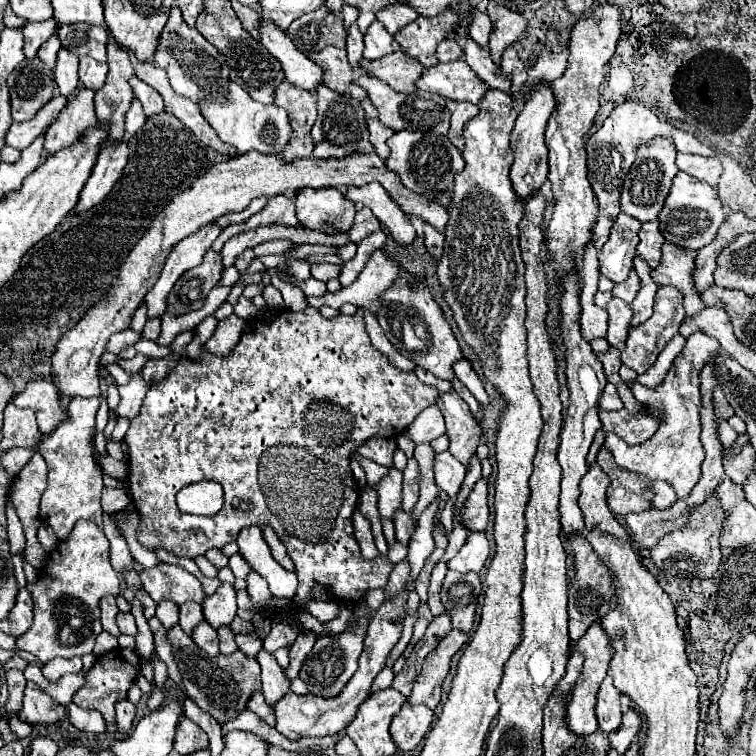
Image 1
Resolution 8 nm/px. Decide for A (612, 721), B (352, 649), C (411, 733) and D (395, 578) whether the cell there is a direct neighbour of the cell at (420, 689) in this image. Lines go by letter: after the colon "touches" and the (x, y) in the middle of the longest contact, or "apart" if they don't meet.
A: apart
B: apart
C: touches (419, 704)
D: apart

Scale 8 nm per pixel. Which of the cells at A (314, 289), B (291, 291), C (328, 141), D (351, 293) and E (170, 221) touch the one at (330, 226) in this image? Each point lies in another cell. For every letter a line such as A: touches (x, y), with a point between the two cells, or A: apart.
A: apart
B: apart
C: apart
D: apart
E: touches (322, 187)

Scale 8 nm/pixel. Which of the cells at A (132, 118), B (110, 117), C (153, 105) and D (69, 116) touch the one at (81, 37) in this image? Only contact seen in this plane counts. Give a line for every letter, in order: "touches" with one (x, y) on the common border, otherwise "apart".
A: apart
B: touches (106, 48)
C: apart
D: apart

